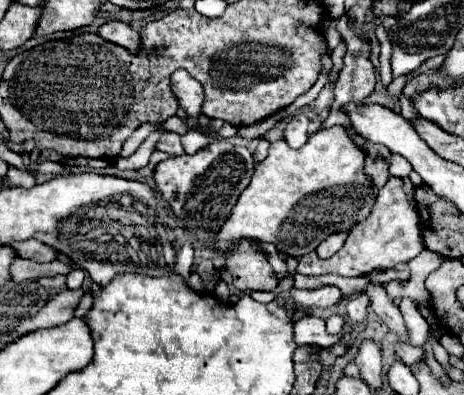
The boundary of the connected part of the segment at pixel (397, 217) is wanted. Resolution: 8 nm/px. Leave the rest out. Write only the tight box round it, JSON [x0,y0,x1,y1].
[298,176,424,276]

